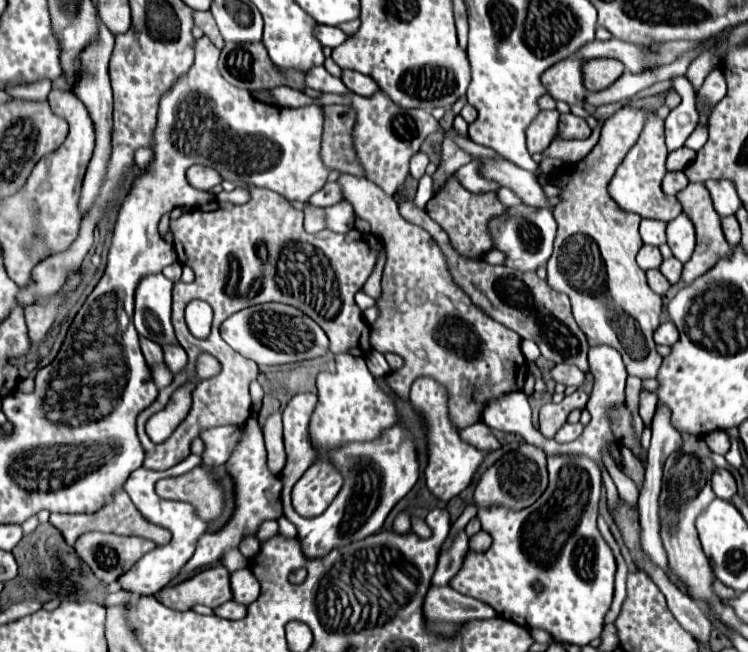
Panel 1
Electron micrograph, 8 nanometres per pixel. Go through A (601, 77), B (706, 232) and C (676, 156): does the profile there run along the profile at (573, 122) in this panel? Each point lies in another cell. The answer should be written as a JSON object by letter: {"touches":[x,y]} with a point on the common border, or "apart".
{"A":"apart","B":"apart","C":"apart"}

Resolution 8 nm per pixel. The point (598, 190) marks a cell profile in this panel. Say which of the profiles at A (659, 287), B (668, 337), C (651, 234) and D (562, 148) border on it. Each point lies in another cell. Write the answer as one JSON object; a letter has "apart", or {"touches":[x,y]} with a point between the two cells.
{"A":{"touches":[649,286]},"B":{"touches":[653,333]},"C":{"touches":[639,231]},"D":{"touches":[590,150]}}

